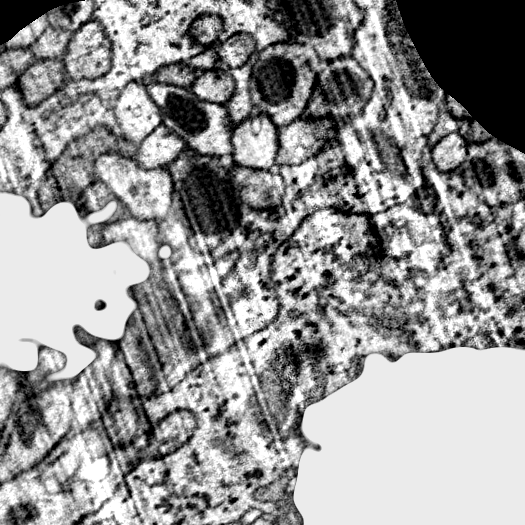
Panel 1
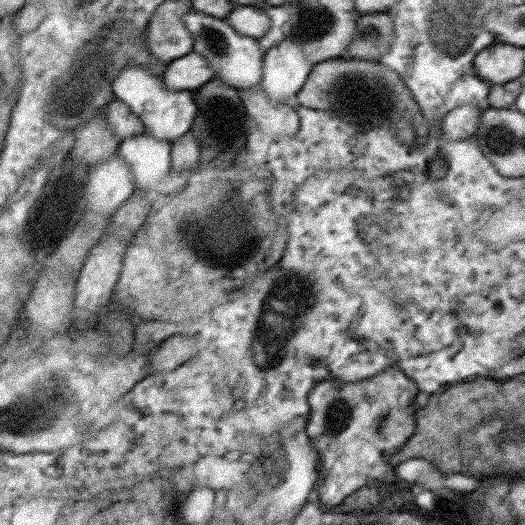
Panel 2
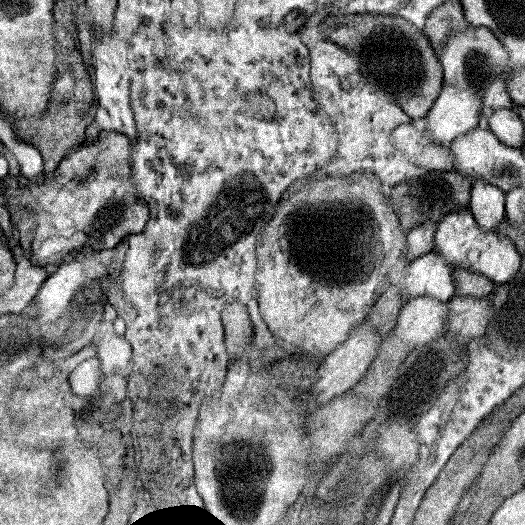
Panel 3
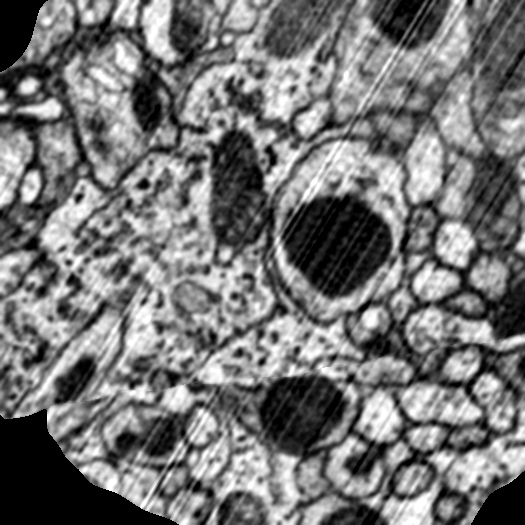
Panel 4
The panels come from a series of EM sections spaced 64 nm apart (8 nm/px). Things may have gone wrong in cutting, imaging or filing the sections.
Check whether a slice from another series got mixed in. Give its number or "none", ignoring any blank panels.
none

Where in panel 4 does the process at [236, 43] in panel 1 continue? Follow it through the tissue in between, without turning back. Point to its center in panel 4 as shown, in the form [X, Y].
[407, 480]

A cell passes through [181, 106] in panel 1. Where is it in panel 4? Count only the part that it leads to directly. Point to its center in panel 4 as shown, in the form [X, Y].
[424, 400]

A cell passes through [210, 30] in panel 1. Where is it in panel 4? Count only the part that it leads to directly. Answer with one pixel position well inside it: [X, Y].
[449, 507]

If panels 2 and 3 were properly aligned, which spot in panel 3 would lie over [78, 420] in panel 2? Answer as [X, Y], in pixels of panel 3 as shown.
[215, 451]

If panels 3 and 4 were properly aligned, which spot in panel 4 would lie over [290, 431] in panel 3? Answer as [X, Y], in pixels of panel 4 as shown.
[425, 70]

